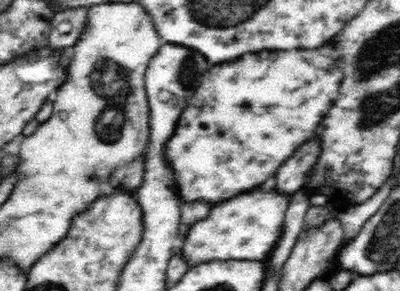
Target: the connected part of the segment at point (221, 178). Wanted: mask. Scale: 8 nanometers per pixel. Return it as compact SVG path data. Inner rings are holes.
M321 47L313 51L287 51L279 57L247 57L247 61L235 61L233 65L219 64L219 69L211 67L203 75L203 83L188 101L188 106L180 115L173 137L167 141L165 161L171 165L175 175L175 189L183 203L205 201L209 205L219 205L239 193L248 193L262 185L270 184L267 179L277 171L295 151L303 145L319 117L327 113L339 95L338 89L343 79L341 65L333 59L333 47Z

